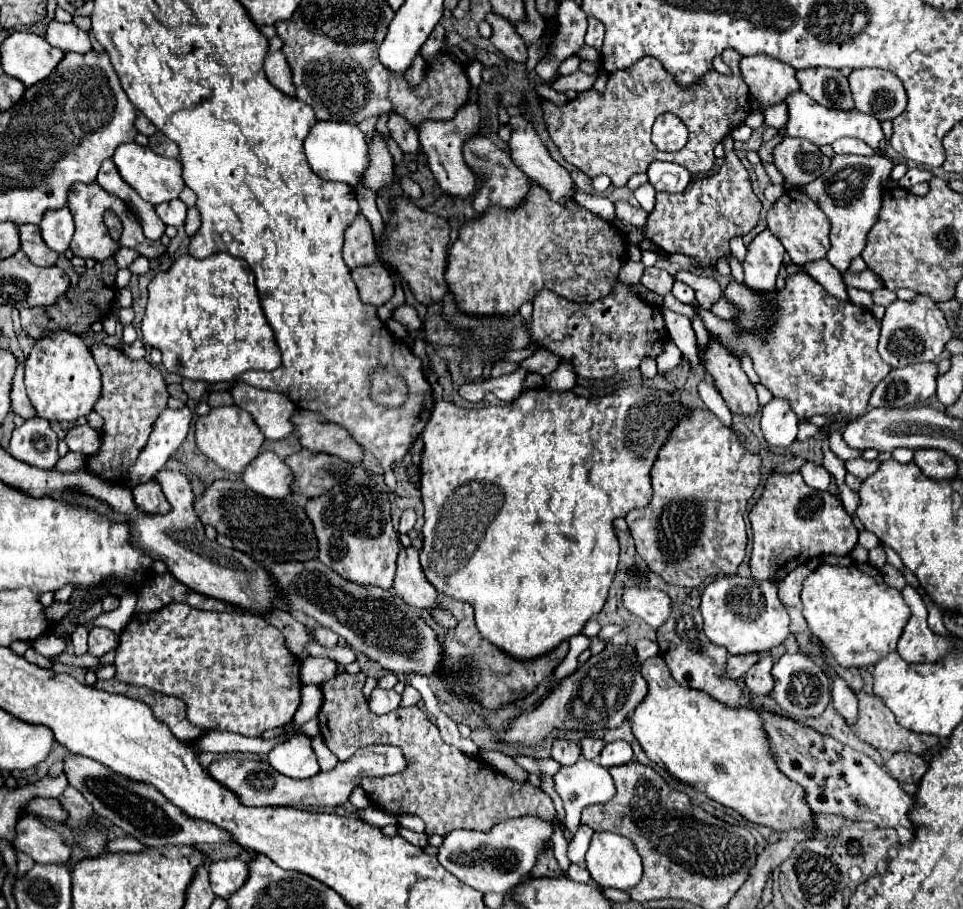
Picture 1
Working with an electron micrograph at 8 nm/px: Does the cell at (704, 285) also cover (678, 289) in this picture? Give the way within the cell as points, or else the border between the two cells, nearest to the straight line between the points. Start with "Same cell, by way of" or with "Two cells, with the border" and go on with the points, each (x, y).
Two cells, with the border (674, 280), (682, 281), (683, 283), (689, 285), (691, 289), (693, 289), (693, 291), (695, 292), (695, 303)

